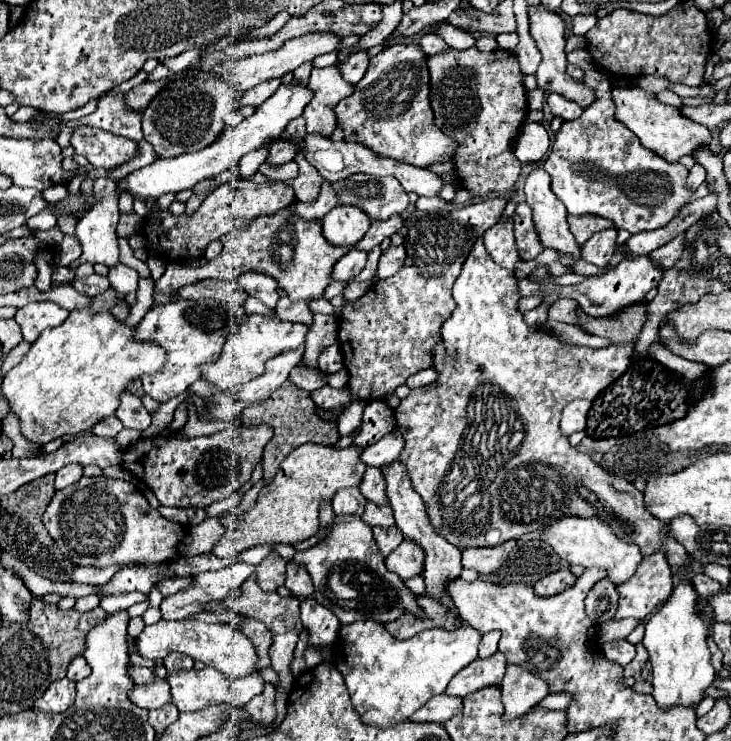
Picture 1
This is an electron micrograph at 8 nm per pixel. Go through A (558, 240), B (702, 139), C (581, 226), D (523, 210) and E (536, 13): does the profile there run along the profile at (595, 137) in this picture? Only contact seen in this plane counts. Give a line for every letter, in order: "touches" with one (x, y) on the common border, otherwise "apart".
A: touches (552, 190)
B: touches (635, 134)
C: touches (594, 214)
D: apart
E: touches (593, 94)

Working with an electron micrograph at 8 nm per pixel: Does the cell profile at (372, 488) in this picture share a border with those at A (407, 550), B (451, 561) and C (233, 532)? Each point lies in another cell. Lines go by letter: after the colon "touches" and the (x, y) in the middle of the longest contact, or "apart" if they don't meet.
A: apart
B: touches (385, 486)
C: touches (363, 477)

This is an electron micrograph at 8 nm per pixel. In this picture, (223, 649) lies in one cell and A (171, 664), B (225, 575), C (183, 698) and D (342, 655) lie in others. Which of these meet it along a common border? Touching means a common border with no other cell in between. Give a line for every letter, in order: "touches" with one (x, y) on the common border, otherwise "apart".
A: touches (182, 653)
B: touches (175, 619)
C: touches (228, 674)
D: apart

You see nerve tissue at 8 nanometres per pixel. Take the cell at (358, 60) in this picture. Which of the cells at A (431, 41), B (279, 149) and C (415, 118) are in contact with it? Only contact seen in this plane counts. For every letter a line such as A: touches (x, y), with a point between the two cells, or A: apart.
A: apart
B: apart
C: touches (363, 73)

